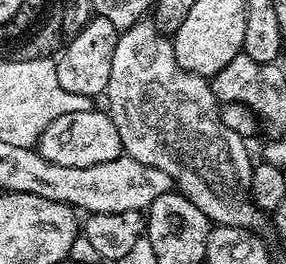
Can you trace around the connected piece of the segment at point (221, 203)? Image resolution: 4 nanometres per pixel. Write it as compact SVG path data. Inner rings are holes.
M141 20L133 24L130 29L123 31L117 37L116 47L114 48L114 60L110 64L110 80L106 91L106 99L108 98L108 106L106 112L114 120L114 124L118 128L118 134L122 136L122 144L124 145L124 154L133 157L134 160L141 161L142 164L152 165L154 168L161 169L166 172L173 180L175 189L179 193L184 194L194 204L194 208L198 208L208 218L209 223L217 226L233 226L239 230L251 230L253 232L264 232L260 230L269 229L270 218L263 210L256 207L256 203L252 200L252 168L254 158L248 155L245 139L240 138L234 132L230 132L230 128L226 128L220 123L219 117L211 110L202 99L196 94L188 91L186 83L186 75L184 69L178 64L178 60L174 56L174 48L172 47L171 37L160 33L160 29L156 27L155 21Z

